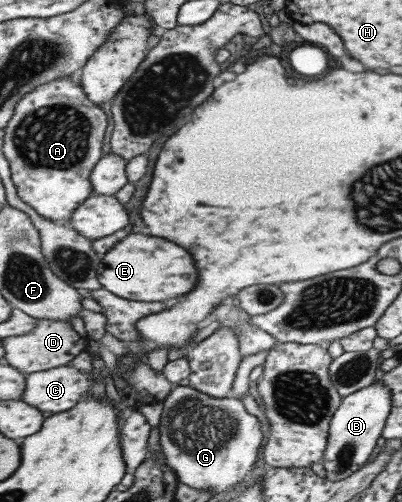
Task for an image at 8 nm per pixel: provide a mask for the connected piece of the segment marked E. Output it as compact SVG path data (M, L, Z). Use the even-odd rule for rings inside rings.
M130 233L120 240L110 252L103 255L98 270L102 286L122 298L136 299L142 302L162 302L168 298L184 297L198 286L198 266L194 256L166 240L140 233Z

